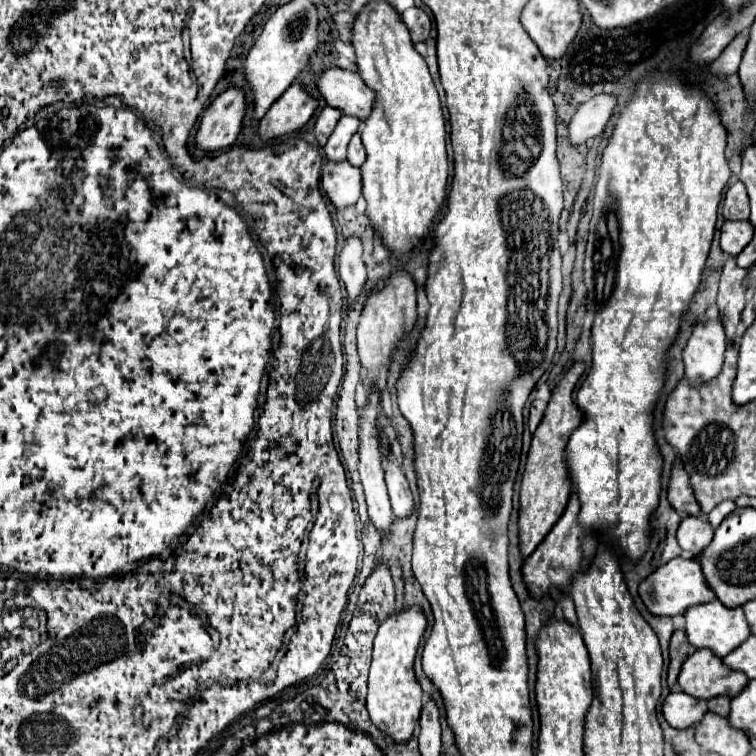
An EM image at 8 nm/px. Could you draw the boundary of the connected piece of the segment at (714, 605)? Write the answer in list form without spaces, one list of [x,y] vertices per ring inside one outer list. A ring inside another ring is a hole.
[[[719,600],[691,606],[683,616],[685,616],[685,636],[689,644],[693,644],[695,648],[709,648],[719,658],[725,658],[731,650],[741,646],[751,636],[751,632],[747,632],[747,620],[743,620],[743,610],[725,608],[723,604],[719,604]]]

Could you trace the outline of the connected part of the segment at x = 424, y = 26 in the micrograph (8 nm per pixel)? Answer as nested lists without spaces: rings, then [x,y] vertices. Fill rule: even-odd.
[[[409,8],[405,10],[403,14],[403,20],[411,32],[411,40],[413,44],[417,42],[423,42],[427,36],[429,36],[429,30],[431,30],[431,18],[421,10],[421,8]]]

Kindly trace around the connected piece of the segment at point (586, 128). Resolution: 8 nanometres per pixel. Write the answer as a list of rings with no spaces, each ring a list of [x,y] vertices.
[[[595,96],[589,102],[585,102],[575,116],[571,118],[567,140],[571,146],[581,146],[589,142],[591,138],[599,136],[611,118],[615,108],[613,96]]]

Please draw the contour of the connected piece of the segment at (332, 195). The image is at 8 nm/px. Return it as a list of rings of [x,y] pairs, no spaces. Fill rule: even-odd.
[[[325,160],[321,172],[321,188],[335,208],[353,206],[361,198],[361,170],[351,166],[347,160]]]

